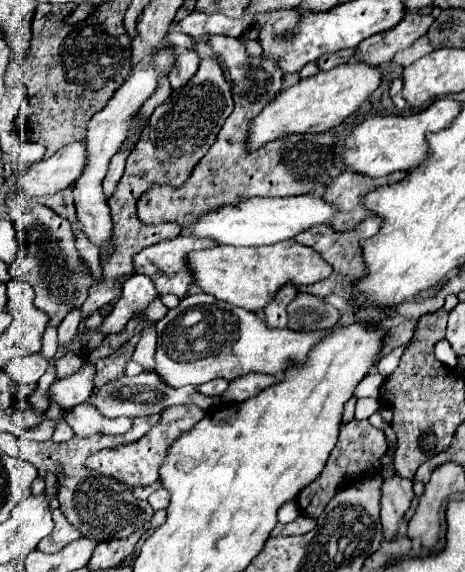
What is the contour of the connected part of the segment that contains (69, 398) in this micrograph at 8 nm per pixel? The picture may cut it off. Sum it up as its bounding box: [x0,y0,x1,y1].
[49,362,95,410]

